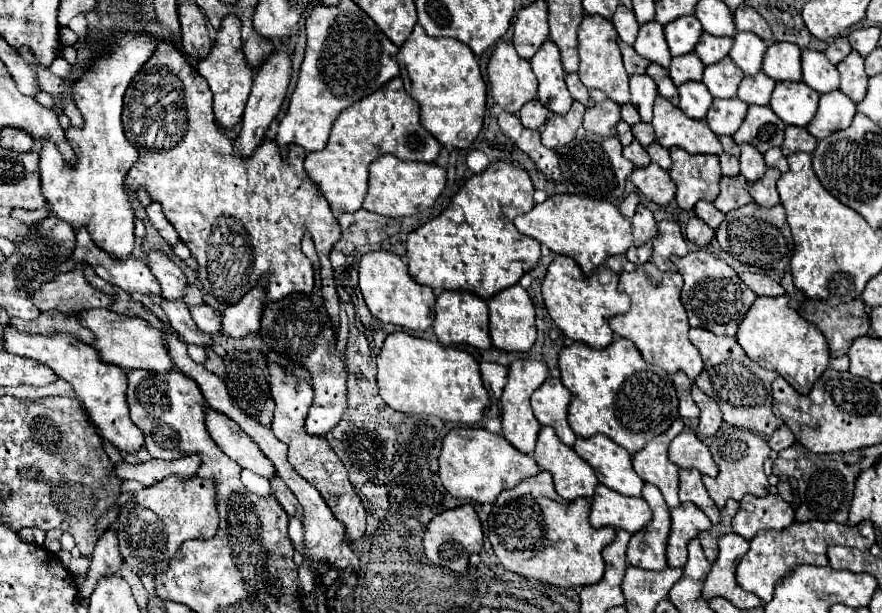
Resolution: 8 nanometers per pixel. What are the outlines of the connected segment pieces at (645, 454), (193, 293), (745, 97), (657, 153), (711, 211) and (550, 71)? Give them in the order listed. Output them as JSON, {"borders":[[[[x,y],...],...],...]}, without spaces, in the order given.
{"borders":[[[[677,418],[667,432],[655,436],[643,450],[633,454],[635,472],[639,474],[639,478],[643,482],[655,484],[661,490],[669,508],[677,508],[681,502],[677,496],[677,488],[679,488],[677,472],[679,472],[679,468],[669,460],[667,450],[669,450],[671,440],[677,434],[681,434],[683,428],[685,428],[683,420]]],[[[186,286],[185,288],[185,297],[184,303],[188,306],[195,306],[201,304],[203,302],[203,294],[201,294],[201,290],[195,286]]],[[[759,72],[759,74],[755,74],[755,76],[745,76],[743,82],[739,84],[737,96],[739,96],[743,102],[747,102],[747,104],[767,106],[775,84],[777,84],[777,82],[771,80],[765,72]]],[[[657,142],[649,144],[649,146],[647,146],[647,154],[649,154],[651,160],[653,160],[655,164],[659,164],[663,170],[669,170],[669,168],[671,168],[671,156],[669,156],[669,150],[663,148],[661,144],[657,144]]],[[[701,200],[699,204],[695,204],[695,214],[703,220],[703,222],[707,222],[711,228],[717,228],[721,222],[723,222],[723,212],[719,212],[711,202],[705,202],[705,200]]],[[[545,40],[543,42],[543,46],[531,58],[531,68],[533,68],[533,72],[535,72],[537,80],[539,80],[539,100],[541,100],[541,104],[545,104],[545,108],[549,108],[555,114],[569,112],[569,108],[573,104],[573,98],[567,92],[567,86],[565,86],[565,70],[561,66],[561,54],[559,54],[559,48],[557,48],[557,44],[553,40]]]]}

